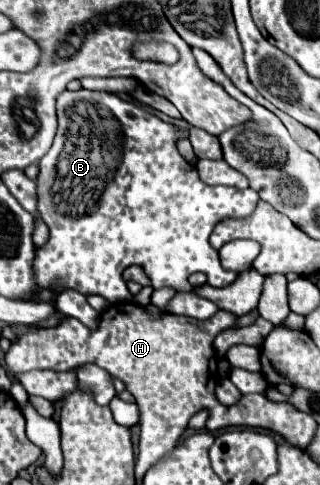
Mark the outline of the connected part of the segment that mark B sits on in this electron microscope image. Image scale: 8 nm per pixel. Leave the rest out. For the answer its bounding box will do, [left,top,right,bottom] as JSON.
[33,90,259,304]

